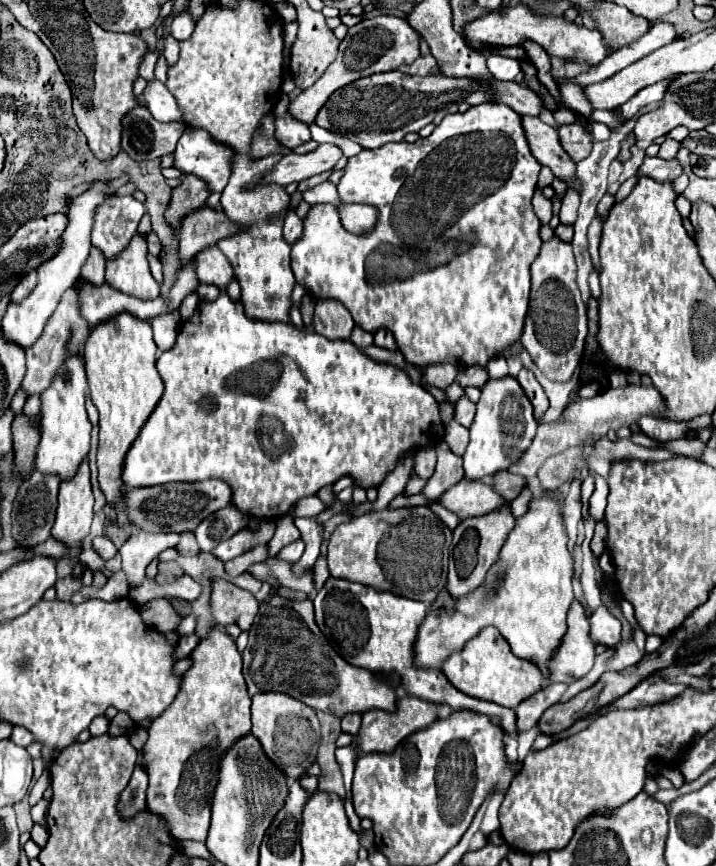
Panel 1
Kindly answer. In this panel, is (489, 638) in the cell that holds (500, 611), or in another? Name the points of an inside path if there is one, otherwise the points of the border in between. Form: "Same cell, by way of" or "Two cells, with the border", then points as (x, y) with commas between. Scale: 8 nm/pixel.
Two cells, with the border (464, 648), (466, 643), (471, 641), (471, 638), (474, 638), (487, 626), (492, 626), (499, 630), (507, 639), (513, 653)

